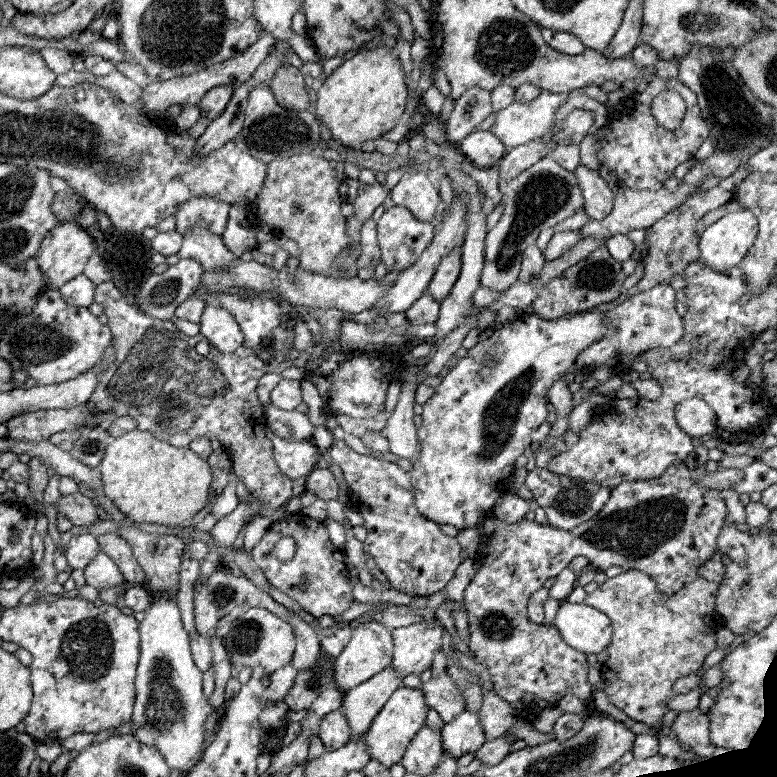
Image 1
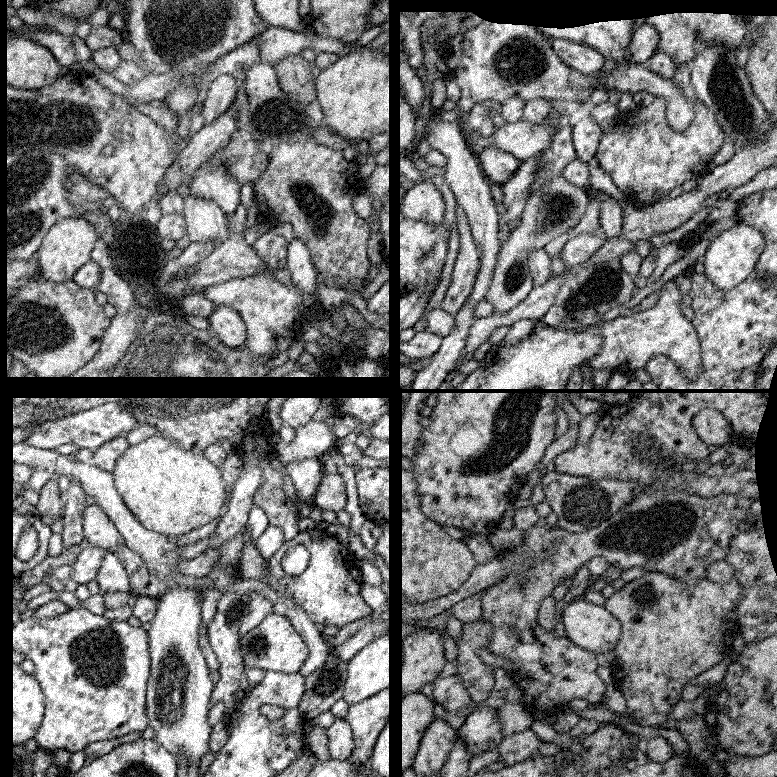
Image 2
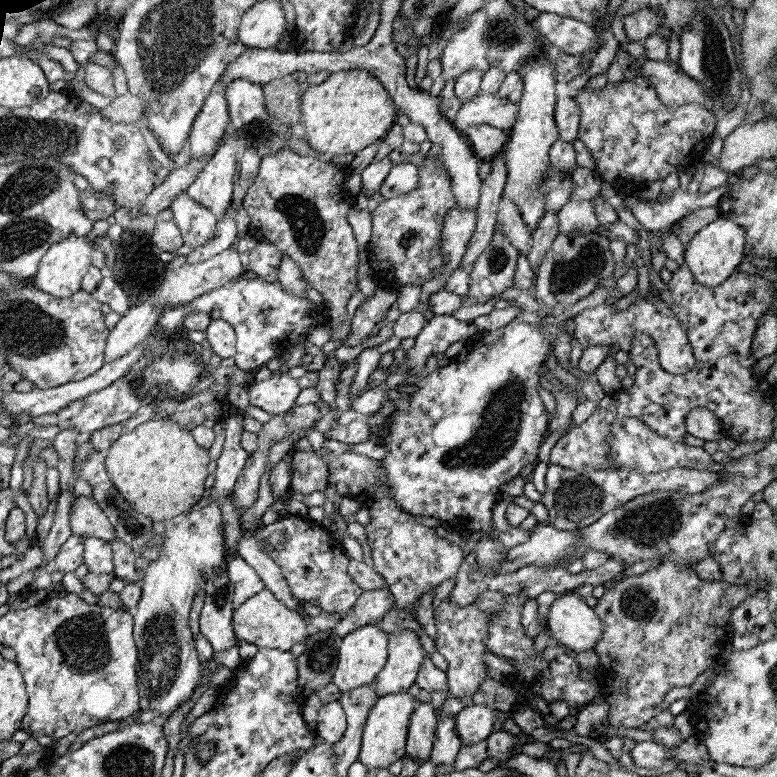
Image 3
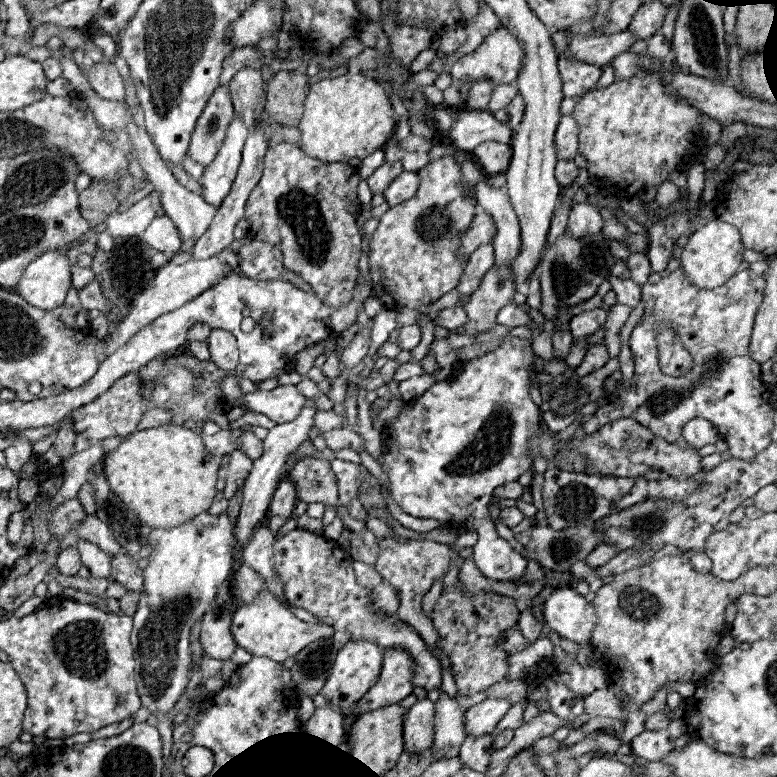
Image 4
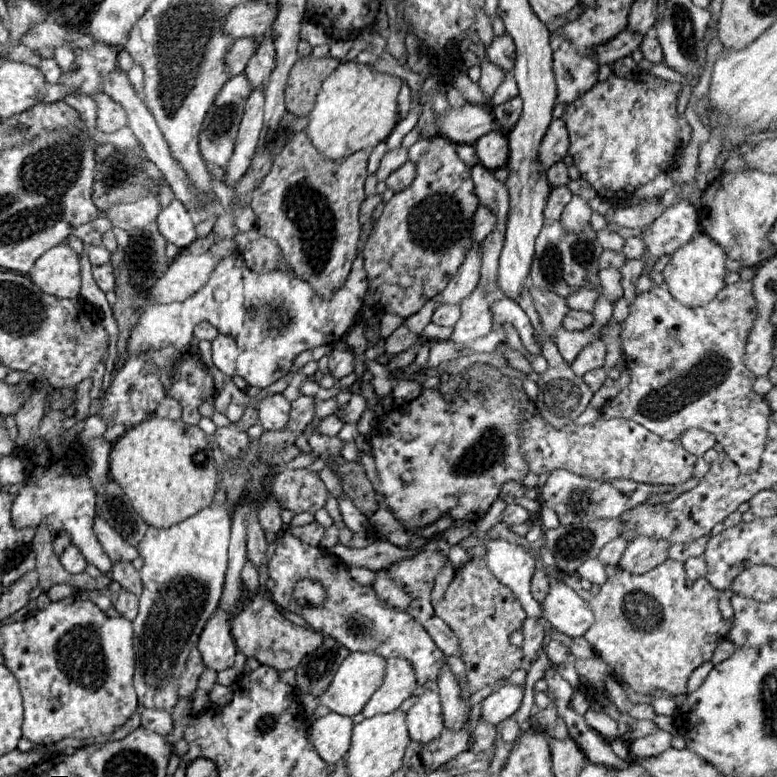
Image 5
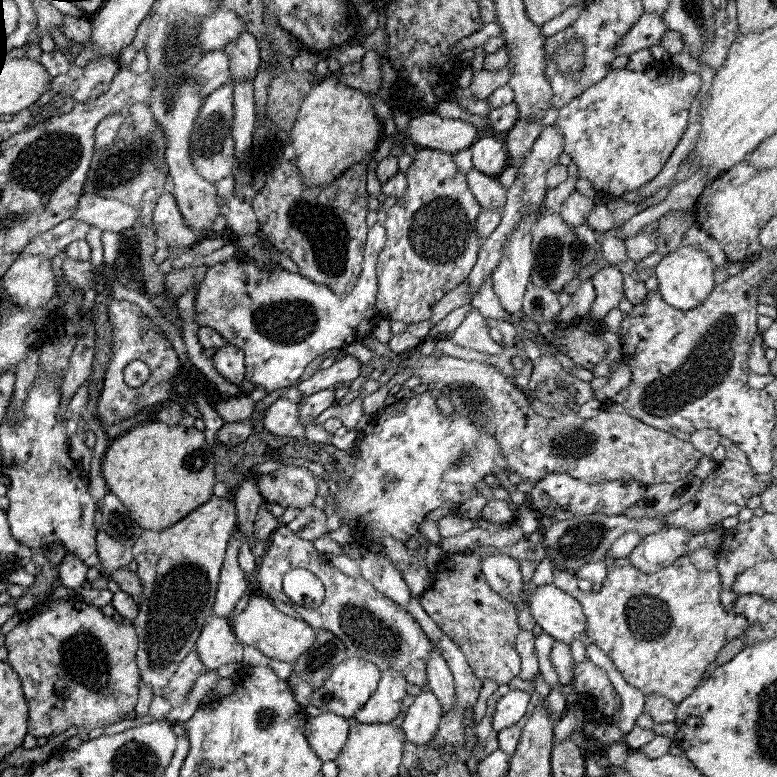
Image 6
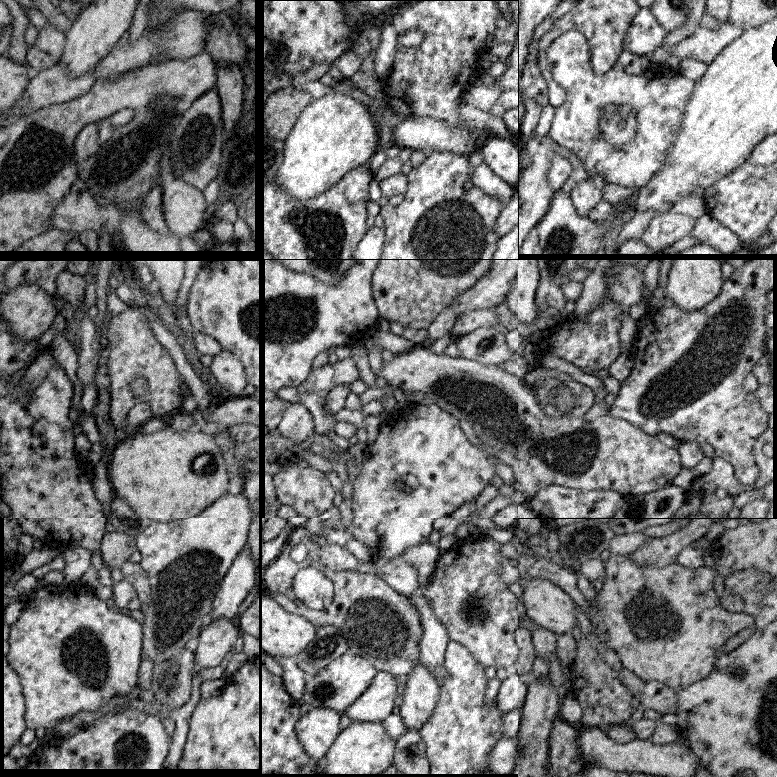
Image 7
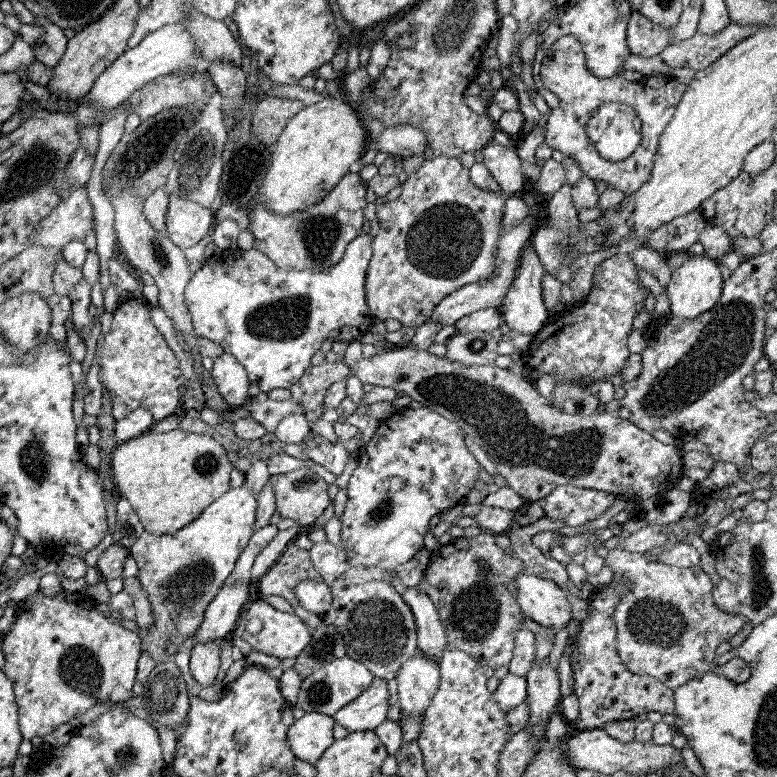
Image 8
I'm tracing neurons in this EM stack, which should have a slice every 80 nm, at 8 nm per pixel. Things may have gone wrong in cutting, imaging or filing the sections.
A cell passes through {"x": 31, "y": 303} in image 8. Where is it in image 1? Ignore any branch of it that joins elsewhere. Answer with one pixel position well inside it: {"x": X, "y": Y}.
{"x": 67, "y": 249}

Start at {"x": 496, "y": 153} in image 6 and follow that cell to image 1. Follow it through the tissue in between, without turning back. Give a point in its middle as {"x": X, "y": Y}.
{"x": 483, "y": 150}

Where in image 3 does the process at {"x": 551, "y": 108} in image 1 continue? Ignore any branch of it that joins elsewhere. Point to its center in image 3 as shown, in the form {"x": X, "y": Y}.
{"x": 487, "y": 109}

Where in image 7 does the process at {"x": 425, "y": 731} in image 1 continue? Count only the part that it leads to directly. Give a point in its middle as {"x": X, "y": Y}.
{"x": 422, "y": 690}

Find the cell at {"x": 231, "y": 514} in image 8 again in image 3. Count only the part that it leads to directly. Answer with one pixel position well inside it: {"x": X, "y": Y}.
{"x": 169, "y": 669}

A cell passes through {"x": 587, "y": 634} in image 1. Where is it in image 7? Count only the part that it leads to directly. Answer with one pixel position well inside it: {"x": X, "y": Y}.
{"x": 549, "y": 607}

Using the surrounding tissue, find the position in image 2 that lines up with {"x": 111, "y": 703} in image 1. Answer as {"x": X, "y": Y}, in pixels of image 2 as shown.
{"x": 123, "y": 712}

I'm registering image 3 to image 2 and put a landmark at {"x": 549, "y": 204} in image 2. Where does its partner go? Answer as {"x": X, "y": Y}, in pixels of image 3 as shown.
{"x": 534, "y": 178}

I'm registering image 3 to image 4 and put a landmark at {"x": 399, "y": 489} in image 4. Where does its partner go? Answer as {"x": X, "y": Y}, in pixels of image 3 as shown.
{"x": 394, "y": 483}

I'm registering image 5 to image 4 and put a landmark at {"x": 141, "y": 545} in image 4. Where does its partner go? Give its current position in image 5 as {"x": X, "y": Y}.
{"x": 140, "y": 543}

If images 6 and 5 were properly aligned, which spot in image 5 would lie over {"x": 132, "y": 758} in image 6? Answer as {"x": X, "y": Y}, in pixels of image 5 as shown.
{"x": 128, "y": 764}

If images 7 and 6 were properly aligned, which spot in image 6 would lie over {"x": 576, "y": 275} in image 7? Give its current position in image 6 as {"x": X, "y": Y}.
{"x": 565, "y": 275}

